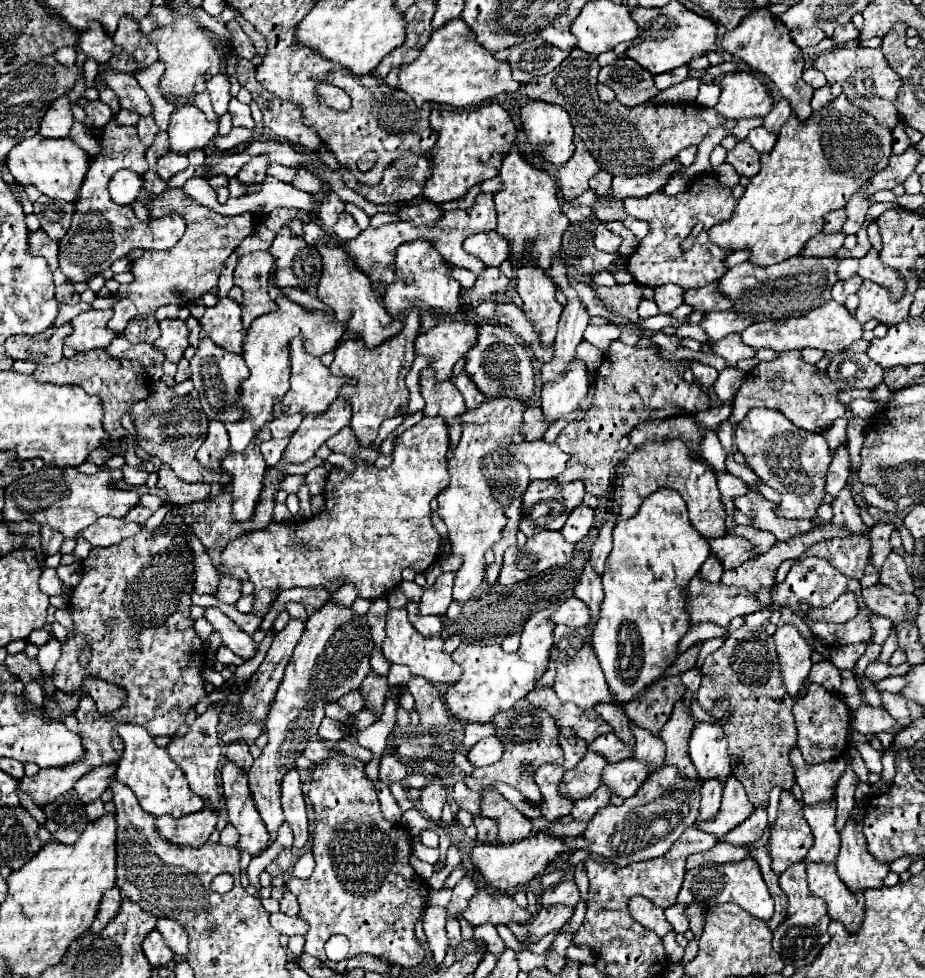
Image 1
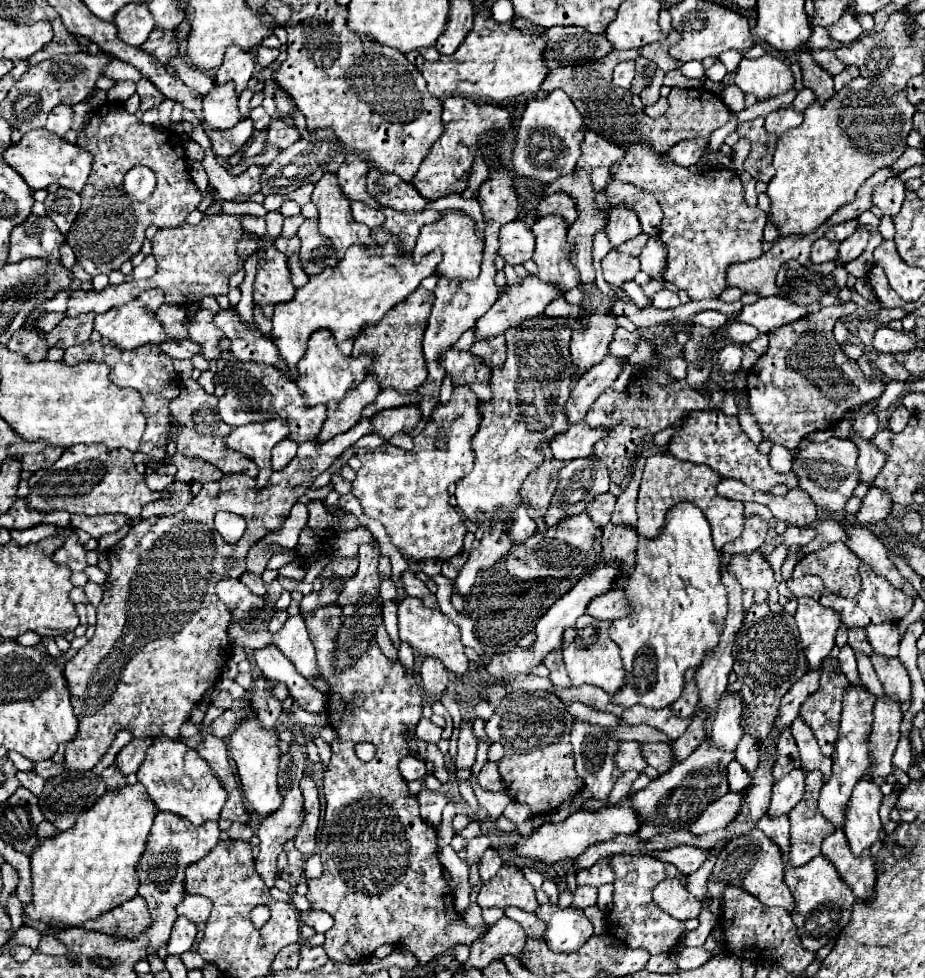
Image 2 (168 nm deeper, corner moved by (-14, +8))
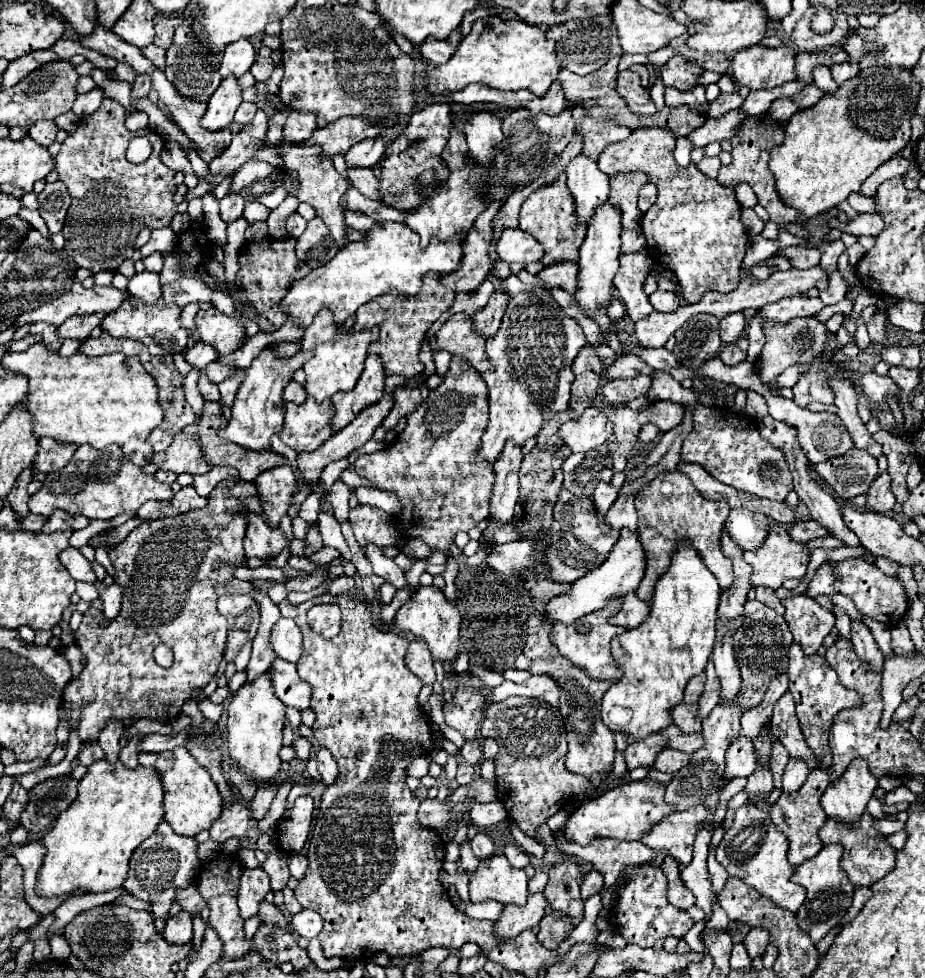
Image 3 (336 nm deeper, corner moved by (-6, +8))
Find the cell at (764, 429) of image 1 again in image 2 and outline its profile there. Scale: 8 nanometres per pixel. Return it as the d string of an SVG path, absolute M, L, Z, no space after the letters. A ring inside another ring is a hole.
M830 438L822 444L802 440L802 448L798 452L798 458L794 460L792 472L798 474L800 478L798 486L812 496L812 502L818 508L838 512L844 508L854 488L860 484L860 472L856 468L856 460L858 460L858 448L848 440Z

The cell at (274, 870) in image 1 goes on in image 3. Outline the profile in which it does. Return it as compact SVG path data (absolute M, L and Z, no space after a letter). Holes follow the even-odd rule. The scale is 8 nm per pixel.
M286 852L268 854L268 860L262 864L262 868L270 876L272 890L282 890L288 884L290 872L288 872L288 854Z

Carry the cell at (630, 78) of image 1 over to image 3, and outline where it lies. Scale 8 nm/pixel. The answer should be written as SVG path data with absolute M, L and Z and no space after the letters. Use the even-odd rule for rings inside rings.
M674 56L662 70L662 82L664 86L674 86L678 90L690 90L696 84L696 78L700 72L702 68L696 62L686 60L682 56Z

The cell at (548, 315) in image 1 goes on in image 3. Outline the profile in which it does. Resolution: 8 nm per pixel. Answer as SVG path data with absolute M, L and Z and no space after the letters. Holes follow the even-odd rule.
M564 172L554 184L538 188L526 198L520 208L520 228L544 246L544 256L540 260L544 266L578 260L578 248L586 236L586 228L576 220L576 212L572 212L572 196L568 196L568 188L564 188Z

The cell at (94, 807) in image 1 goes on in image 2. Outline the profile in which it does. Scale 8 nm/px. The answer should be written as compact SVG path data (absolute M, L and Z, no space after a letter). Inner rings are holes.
M112 762L112 764L102 772L102 780L106 782L106 788L108 788L108 790L116 790L116 788L126 786L126 778L124 778L124 774L116 768L116 762Z

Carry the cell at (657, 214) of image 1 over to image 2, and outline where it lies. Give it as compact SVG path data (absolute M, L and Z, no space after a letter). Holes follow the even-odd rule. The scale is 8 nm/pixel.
M634 142L624 160L612 164L612 178L630 182L652 192L664 212L660 240L668 250L666 280L684 290L690 300L718 298L724 288L724 272L728 266L762 256L762 230L768 216L760 208L752 208L744 200L744 188L734 170L702 170L690 172L678 164L668 164L664 154L652 152L650 144Z

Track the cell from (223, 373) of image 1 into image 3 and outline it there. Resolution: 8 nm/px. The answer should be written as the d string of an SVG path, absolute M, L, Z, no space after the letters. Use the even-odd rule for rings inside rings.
M306 398L304 404L286 402L284 408L284 424L279 436L296 452L312 452L334 434L332 428L328 428L328 420L332 416L328 400L318 404L316 400Z

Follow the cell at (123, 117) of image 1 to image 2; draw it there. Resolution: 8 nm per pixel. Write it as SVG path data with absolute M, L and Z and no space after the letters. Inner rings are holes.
M150 80L136 82L136 90L138 90L138 96L140 96L140 110L142 112L152 110L152 108L156 108L164 102L164 96L156 90L156 86Z

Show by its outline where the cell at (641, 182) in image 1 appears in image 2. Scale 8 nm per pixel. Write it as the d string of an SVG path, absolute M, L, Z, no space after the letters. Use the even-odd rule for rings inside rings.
M696 138L696 140L684 140L676 146L670 148L670 152L666 154L668 160L676 162L678 166L692 166L698 162L698 158L704 154L706 146L708 146L710 138Z

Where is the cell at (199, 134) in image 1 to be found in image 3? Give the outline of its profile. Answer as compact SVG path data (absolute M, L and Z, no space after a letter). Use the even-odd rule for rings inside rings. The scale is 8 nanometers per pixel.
M234 76L224 78L216 88L216 92L210 96L206 114L200 118L200 124L206 130L226 128L232 122L240 102L242 102L242 90L238 86L238 80Z

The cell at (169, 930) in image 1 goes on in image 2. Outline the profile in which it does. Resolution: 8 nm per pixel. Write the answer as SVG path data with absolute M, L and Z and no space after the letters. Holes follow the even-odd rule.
M186 896L180 906L176 908L180 916L186 916L188 920L192 920L194 924L202 924L208 920L210 910L212 910L212 902L204 896Z

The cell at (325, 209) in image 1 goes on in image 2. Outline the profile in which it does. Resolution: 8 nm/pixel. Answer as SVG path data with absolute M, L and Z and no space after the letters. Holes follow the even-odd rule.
M348 154L344 164L340 166L340 170L336 174L340 180L340 188L344 190L344 194L350 200L362 200L362 202L366 202L370 207L378 210L380 204L366 192L366 174L370 172L370 168L372 166L366 160L362 160L360 156Z

